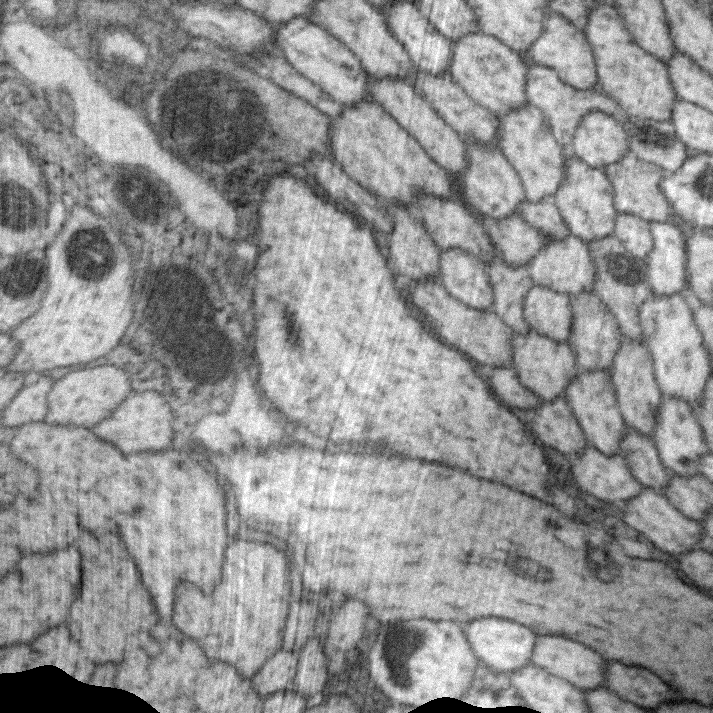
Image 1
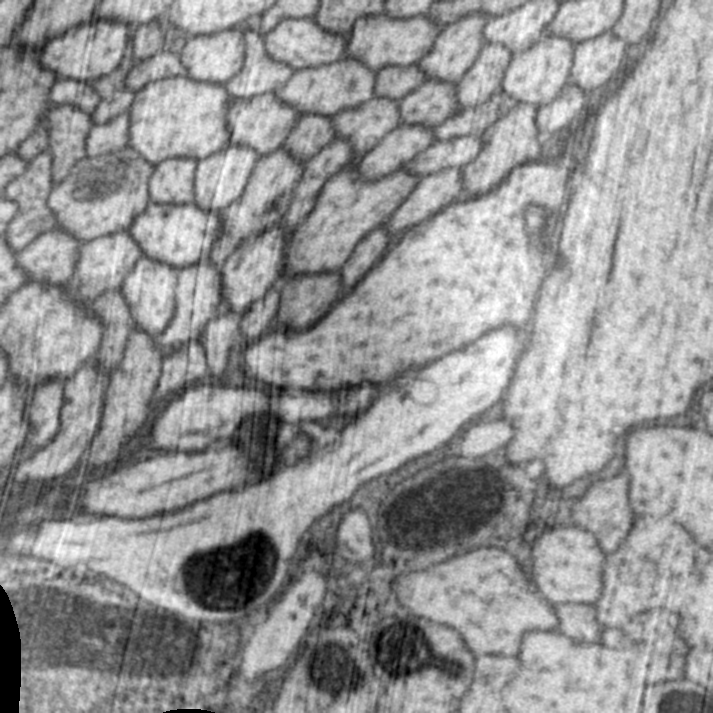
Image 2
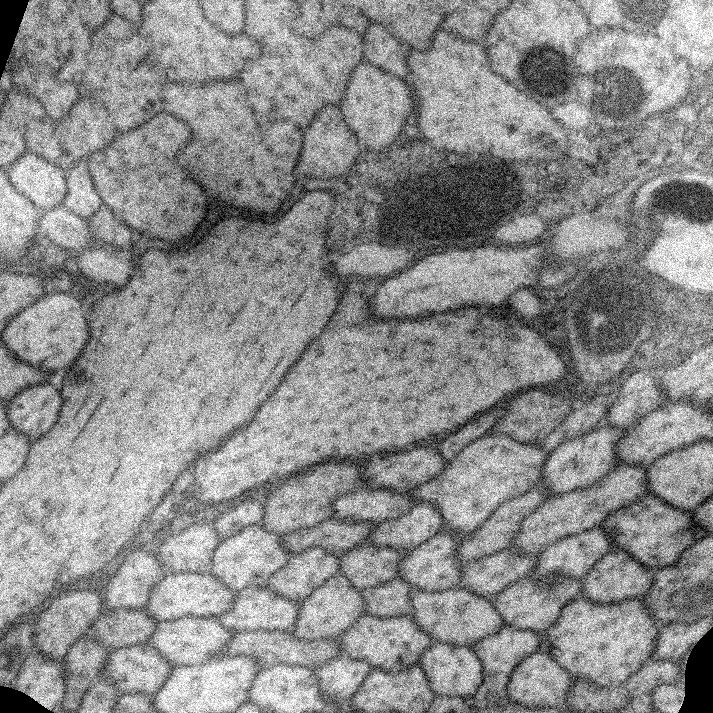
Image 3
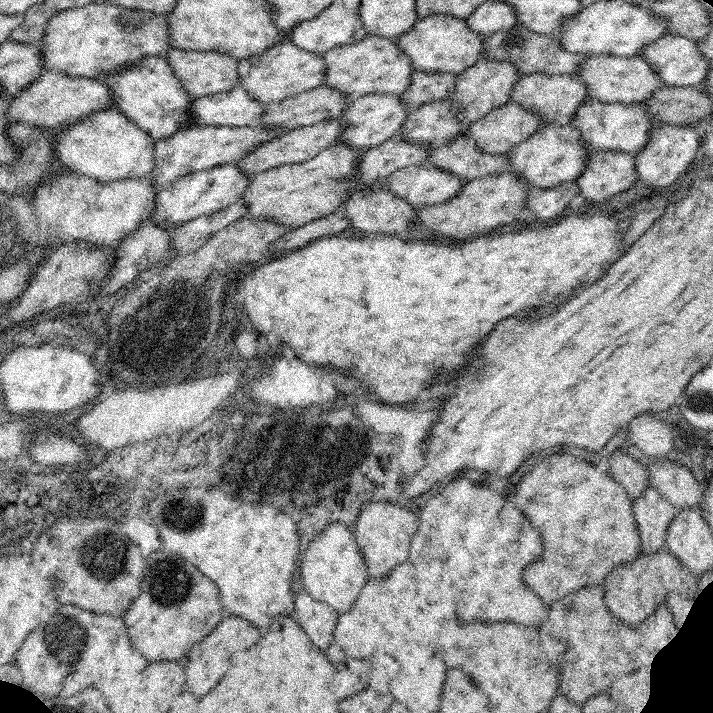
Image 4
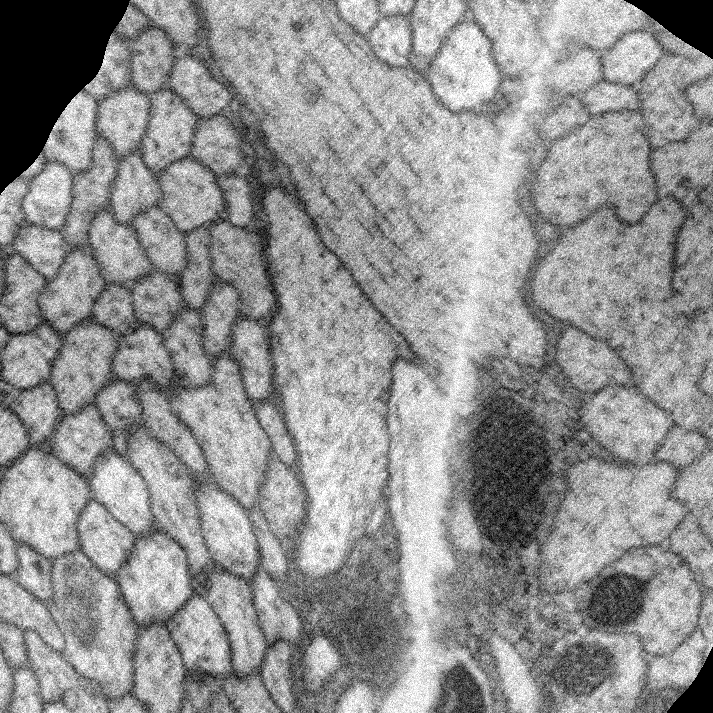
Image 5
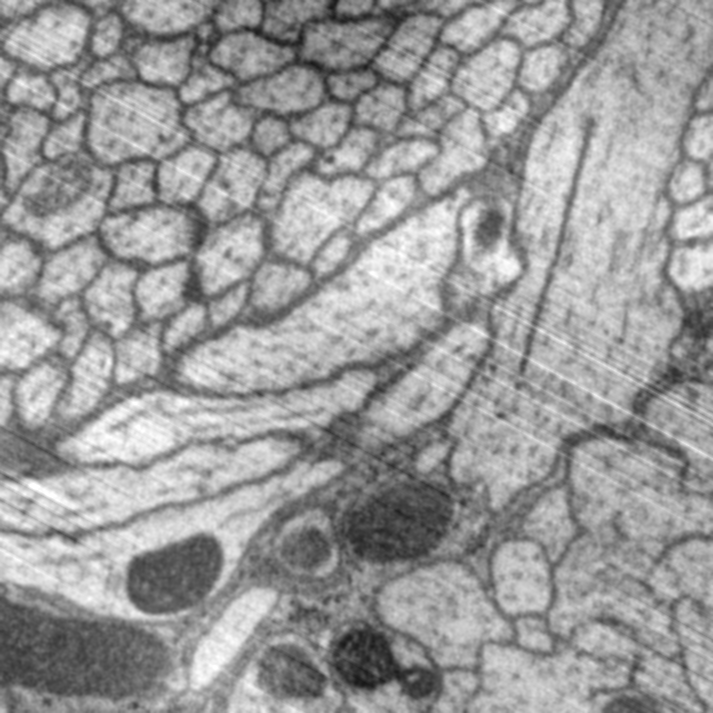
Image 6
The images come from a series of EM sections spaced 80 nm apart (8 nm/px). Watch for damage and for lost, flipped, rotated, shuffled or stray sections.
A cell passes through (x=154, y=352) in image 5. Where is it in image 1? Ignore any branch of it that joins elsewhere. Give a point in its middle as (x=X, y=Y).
(x=489, y=182)

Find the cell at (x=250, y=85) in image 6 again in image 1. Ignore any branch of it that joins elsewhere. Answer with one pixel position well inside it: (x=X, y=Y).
(x=525, y=138)

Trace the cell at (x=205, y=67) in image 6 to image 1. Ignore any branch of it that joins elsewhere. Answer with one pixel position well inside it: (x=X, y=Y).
(x=563, y=107)

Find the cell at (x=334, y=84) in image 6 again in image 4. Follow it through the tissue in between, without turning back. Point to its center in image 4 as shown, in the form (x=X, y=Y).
(x=427, y=87)

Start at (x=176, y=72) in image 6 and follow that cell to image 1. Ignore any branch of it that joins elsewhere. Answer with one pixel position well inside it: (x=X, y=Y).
(x=566, y=52)

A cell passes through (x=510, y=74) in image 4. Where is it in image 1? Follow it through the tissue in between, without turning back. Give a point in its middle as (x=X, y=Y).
(x=565, y=265)

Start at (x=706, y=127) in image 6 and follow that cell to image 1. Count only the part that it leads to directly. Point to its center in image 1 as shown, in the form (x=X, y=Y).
(x=576, y=664)

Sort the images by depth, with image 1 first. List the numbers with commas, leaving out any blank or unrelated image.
1, 4, 3, 5, 2, 6

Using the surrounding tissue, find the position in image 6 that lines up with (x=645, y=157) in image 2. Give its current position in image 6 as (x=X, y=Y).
(x=587, y=160)

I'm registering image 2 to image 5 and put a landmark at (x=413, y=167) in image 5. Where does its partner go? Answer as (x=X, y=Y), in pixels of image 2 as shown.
(x=677, y=267)

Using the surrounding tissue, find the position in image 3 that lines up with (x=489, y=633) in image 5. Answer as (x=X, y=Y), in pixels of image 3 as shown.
(x=598, y=188)

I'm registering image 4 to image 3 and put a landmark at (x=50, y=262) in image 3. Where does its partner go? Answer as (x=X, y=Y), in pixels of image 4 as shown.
(x=701, y=460)

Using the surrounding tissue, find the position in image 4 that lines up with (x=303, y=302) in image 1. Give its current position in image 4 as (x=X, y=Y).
(x=362, y=336)

